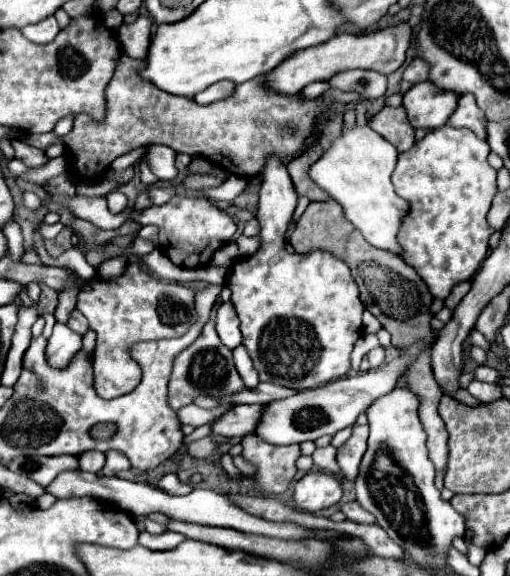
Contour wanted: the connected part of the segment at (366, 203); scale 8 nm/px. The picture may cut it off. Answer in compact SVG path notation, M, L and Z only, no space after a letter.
M357 125L349 131L343 129L341 137L333 141L325 157L311 165L309 175L321 189L325 189L337 203L341 203L345 217L363 233L371 245L401 255L403 249L397 241L397 233L401 229L403 217L409 213L409 201L401 199L391 183L397 157L399 151L379 133L375 133L369 125Z

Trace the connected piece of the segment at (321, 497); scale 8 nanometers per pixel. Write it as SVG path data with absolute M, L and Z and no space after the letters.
M311 471L295 483L293 507L315 513L315 511L337 505L341 495L343 495L343 491L333 475L321 473L321 471Z

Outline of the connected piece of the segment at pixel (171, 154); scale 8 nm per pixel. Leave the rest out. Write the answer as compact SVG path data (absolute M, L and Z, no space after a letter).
M151 145L149 151L145 153L145 159L151 165L151 171L161 181L171 181L177 177L175 157L177 157L177 151L171 147L165 147L165 145Z

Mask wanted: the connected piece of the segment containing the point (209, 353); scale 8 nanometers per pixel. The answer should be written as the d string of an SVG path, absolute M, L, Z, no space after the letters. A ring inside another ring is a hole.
M207 321L201 335L187 347L183 349L175 361L173 361L173 371L169 377L169 407L173 411L179 411L185 405L191 405L195 397L199 395L209 395L209 397L227 397L233 393L239 393L245 389L245 383L241 381L235 363L233 363L233 353L229 347L221 345L221 339L217 337L215 323Z

